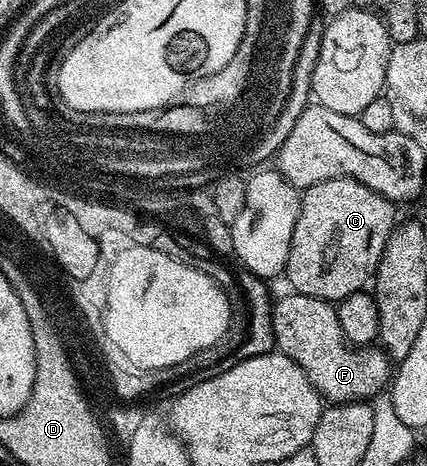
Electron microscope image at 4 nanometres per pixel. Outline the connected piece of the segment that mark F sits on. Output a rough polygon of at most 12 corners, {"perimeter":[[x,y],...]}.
{"perimeter":[[288,291],[276,349],[325,402],[368,401],[390,381],[379,347],[349,345],[333,302]]}

